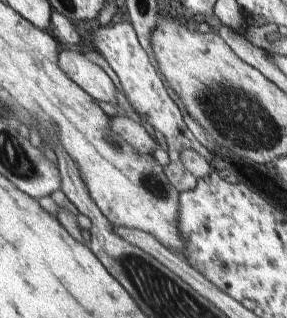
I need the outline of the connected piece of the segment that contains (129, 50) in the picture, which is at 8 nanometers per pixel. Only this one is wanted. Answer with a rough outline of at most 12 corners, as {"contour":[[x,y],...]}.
{"contour":[[131,23],[95,27],[91,39],[130,104],[168,143],[168,179],[199,181],[184,149],[213,156],[187,129]]}

